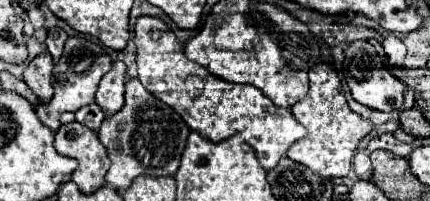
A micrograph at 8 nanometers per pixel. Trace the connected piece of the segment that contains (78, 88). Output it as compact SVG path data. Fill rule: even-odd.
M69 37L67 43L65 43L65 51L63 51L63 55L61 55L61 59L55 65L55 71L53 71L53 89L55 89L55 93L53 93L51 101L39 103L37 109L35 109L41 123L47 125L49 129L57 131L61 113L77 111L85 105L91 105L93 97L97 93L99 81L109 71L109 67L111 67L111 57L103 51L103 47L99 43L95 43L91 39L85 39L85 37Z

